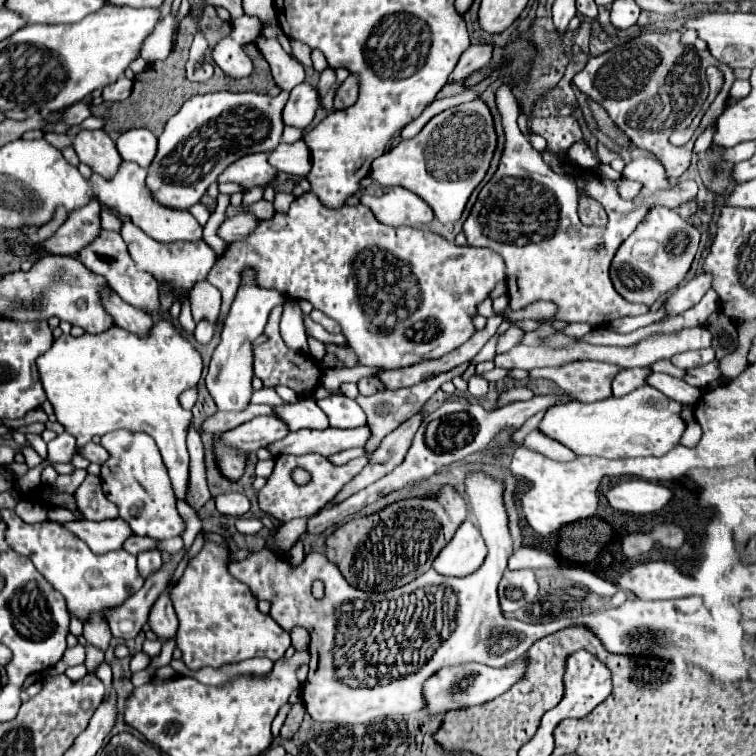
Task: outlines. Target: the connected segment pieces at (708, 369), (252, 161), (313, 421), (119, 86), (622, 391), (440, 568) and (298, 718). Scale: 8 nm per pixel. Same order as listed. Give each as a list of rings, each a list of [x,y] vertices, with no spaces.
[[[717,361],[707,363],[707,365],[703,365],[703,367],[687,369],[687,371],[685,371],[685,377],[683,377],[683,381],[687,381],[689,385],[695,385],[695,387],[707,387],[709,383],[713,383],[713,381],[717,381],[717,379],[719,379]]]
[[[255,153],[231,163],[219,175],[219,181],[235,181],[245,189],[251,189],[255,185],[267,185],[273,177],[275,169],[267,163],[267,153]]]
[[[303,399],[297,403],[287,403],[283,407],[273,407],[279,417],[287,423],[287,427],[291,431],[299,431],[299,429],[327,429],[327,415],[323,415],[323,411],[317,407],[317,403],[313,399]]]
[[[119,77],[115,83],[111,83],[103,89],[103,99],[105,101],[125,101],[131,95],[131,87],[133,87],[131,79]]]
[[[645,367],[637,369],[623,369],[619,375],[615,376],[611,384],[612,396],[623,397],[631,393],[633,389],[645,385]]]
[[[465,521],[457,529],[453,539],[437,555],[437,559],[433,561],[433,569],[439,575],[465,577],[475,573],[483,565],[485,555],[487,547],[483,543],[479,529],[471,521]]]
[[[294,704],[280,730],[280,737],[291,739],[300,728],[305,713],[306,710],[302,704]]]

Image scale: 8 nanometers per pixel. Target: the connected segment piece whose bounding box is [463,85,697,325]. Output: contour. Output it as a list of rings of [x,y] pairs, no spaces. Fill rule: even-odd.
[[[503,85],[497,91],[497,105],[499,105],[499,111],[503,115],[503,127],[505,127],[505,137],[507,137],[503,157],[501,157],[499,169],[495,171],[491,181],[481,189],[477,203],[471,209],[471,215],[463,223],[463,233],[465,233],[469,245],[489,247],[505,259],[507,291],[509,291],[509,301],[511,301],[509,307],[511,309],[521,309],[521,307],[525,307],[533,301],[545,299],[545,301],[553,301],[553,303],[559,305],[557,319],[569,319],[571,323],[573,321],[587,321],[587,323],[593,323],[593,325],[607,325],[607,323],[611,323],[611,319],[647,313],[649,307],[629,303],[627,299],[623,299],[613,289],[613,283],[609,279],[609,263],[611,263],[617,247],[645,219],[645,213],[649,211],[651,205],[665,205],[669,209],[675,209],[681,203],[691,201],[697,195],[697,191],[695,189],[685,189],[685,185],[673,185],[665,177],[665,169],[655,157],[637,157],[629,165],[625,165],[623,177],[633,179],[633,181],[641,181],[641,185],[643,185],[639,195],[631,201],[621,199],[615,181],[601,179],[601,177],[595,177],[595,175],[585,175],[583,193],[587,197],[599,201],[609,215],[609,223],[605,227],[599,227],[599,231],[591,231],[589,227],[585,227],[579,221],[579,215],[577,215],[577,205],[579,205],[579,197],[581,197],[577,181],[567,177],[567,175],[559,175],[557,171],[553,171],[553,167],[545,163],[543,155],[533,149],[533,145],[529,143],[529,137],[525,137],[519,131],[519,127],[517,127],[519,103],[517,103],[511,87]]]

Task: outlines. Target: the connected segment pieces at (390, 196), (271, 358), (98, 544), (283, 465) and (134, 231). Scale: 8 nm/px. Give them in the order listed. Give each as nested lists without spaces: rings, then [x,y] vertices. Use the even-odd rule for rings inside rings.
[[[391,187],[383,197],[370,197],[360,193],[360,203],[369,205],[381,223],[419,227],[433,221],[433,209],[405,187]]]
[[[275,307],[269,315],[269,321],[267,321],[267,327],[263,331],[263,335],[267,337],[267,341],[258,345],[254,349],[253,358],[253,370],[254,375],[258,376],[263,382],[264,386],[275,387],[275,385],[287,385],[291,387],[297,397],[307,397],[311,395],[317,385],[321,383],[321,367],[319,367],[319,361],[315,357],[311,357],[309,353],[299,353],[299,351],[293,351],[289,349],[281,335],[279,335],[279,317],[281,317],[281,307]]]
[[[107,519],[107,521],[69,521],[63,523],[65,529],[75,533],[81,541],[85,541],[93,553],[105,553],[113,549],[121,549],[123,541],[131,535],[131,529],[123,519]]]
[[[309,453],[309,455],[277,455],[275,459],[275,469],[273,473],[267,477],[267,485],[259,491],[257,499],[259,499],[259,507],[263,513],[275,517],[277,521],[281,523],[287,523],[291,519],[297,519],[297,517],[309,517],[309,515],[315,515],[319,513],[333,497],[335,493],[345,485],[349,483],[363,467],[367,465],[367,457],[359,457],[359,459],[351,459],[347,465],[341,465],[341,467],[335,467],[331,465],[323,455],[315,455],[315,453]],[[293,469],[305,469],[309,475],[311,475],[311,481],[307,485],[297,485],[291,477]]]
[[[123,219],[121,237],[125,239],[125,243],[129,247],[129,253],[131,253],[131,259],[135,261],[135,265],[141,267],[143,271],[149,271],[157,281],[167,279],[173,285],[173,289],[175,289],[175,297],[181,291],[189,291],[195,281],[205,279],[207,273],[211,271],[211,267],[217,261],[217,253],[203,239],[191,241],[191,243],[185,243],[185,241],[159,243],[159,241],[147,237],[143,231],[139,231],[139,227],[129,223],[129,219]]]

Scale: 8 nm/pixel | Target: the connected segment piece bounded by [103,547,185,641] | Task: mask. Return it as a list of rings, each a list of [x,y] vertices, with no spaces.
[[[185,547],[177,553],[173,553],[171,561],[163,563],[159,571],[151,573],[141,591],[131,595],[125,603],[121,603],[117,607],[109,607],[103,611],[115,639],[127,641],[127,639],[137,637],[141,627],[147,623],[147,615],[149,615],[151,605],[155,603],[159,593],[167,587],[167,581],[171,579],[173,571],[175,571],[177,563],[183,559],[183,555],[185,555]]]

